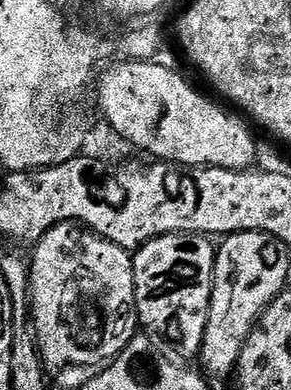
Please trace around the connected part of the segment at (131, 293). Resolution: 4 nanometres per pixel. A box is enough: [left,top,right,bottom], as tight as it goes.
[29,224,139,373]

